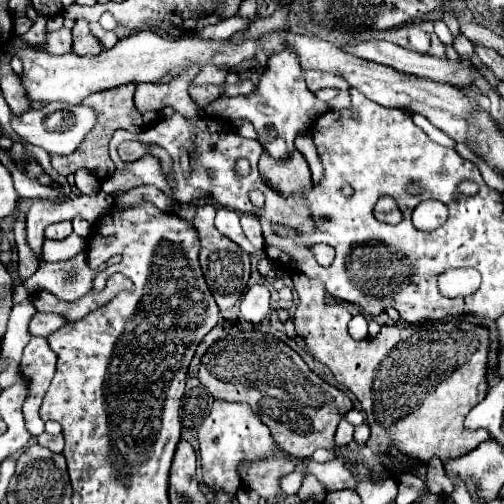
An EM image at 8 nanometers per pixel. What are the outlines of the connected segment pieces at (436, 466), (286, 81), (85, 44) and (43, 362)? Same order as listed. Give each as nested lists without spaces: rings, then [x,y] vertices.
[[[435,457],[435,459],[431,459],[429,461],[429,467],[427,467],[429,471],[429,477],[427,477],[427,487],[429,487],[429,491],[433,491],[433,493],[451,493],[453,491],[453,485],[451,485],[451,481],[445,477],[445,471],[443,471],[443,465],[441,465],[441,461]]]
[[[283,49],[269,55],[267,67],[253,93],[239,95],[233,99],[219,97],[205,111],[209,115],[227,115],[229,119],[249,119],[259,133],[259,143],[263,145],[263,149],[271,153],[271,157],[283,159],[295,149],[293,141],[297,133],[307,131],[315,123],[315,119],[327,111],[327,103],[319,101],[307,89],[299,57],[291,49]]]
[[[79,19],[73,27],[73,53],[77,55],[91,55],[91,53],[101,53],[103,47],[99,41],[91,35],[89,23],[85,19]]]
[[[31,337],[23,349],[19,369],[21,375],[29,381],[29,393],[23,403],[23,417],[29,433],[35,437],[43,433],[45,423],[39,417],[39,403],[43,403],[43,397],[55,375],[55,361],[57,357],[43,337]]]

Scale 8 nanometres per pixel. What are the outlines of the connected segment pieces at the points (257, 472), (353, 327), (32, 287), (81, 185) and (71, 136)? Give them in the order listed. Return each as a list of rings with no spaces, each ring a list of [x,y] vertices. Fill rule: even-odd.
[[[270,456],[255,461],[251,467],[243,465],[239,469],[241,481],[255,489],[259,497],[271,501],[279,493],[279,479],[294,471],[295,465],[279,456]]]
[[[355,315],[349,321],[349,333],[353,339],[363,339],[367,337],[367,319],[363,315]]]
[[[83,249],[73,259],[39,265],[35,275],[25,281],[25,287],[29,289],[29,293],[35,293],[37,289],[47,289],[59,301],[75,301],[91,289],[95,273],[97,271],[93,271],[87,263],[87,249]]]
[[[79,169],[79,179],[75,179],[75,185],[81,193],[85,195],[95,195],[95,187],[97,187],[97,179],[87,171],[87,169]]]
[[[55,101],[55,103],[49,103],[47,107],[43,107],[39,111],[31,109],[23,117],[13,117],[11,127],[25,141],[29,141],[41,149],[47,149],[51,155],[71,155],[73,151],[77,151],[77,147],[81,145],[85,135],[95,127],[95,123],[97,123],[97,115],[91,107]],[[55,115],[57,115],[57,119],[55,119]]]

